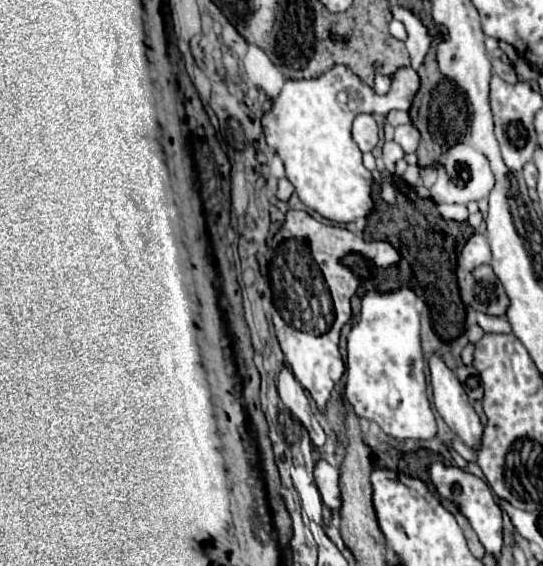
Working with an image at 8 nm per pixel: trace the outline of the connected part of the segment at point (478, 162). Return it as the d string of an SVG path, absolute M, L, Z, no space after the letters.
M458 143L450 147L442 157L440 157L440 167L438 167L438 179L430 187L432 201L436 203L462 203L466 205L468 201L480 201L488 197L490 189L494 187L494 175L490 171L488 159L470 147L468 143Z

